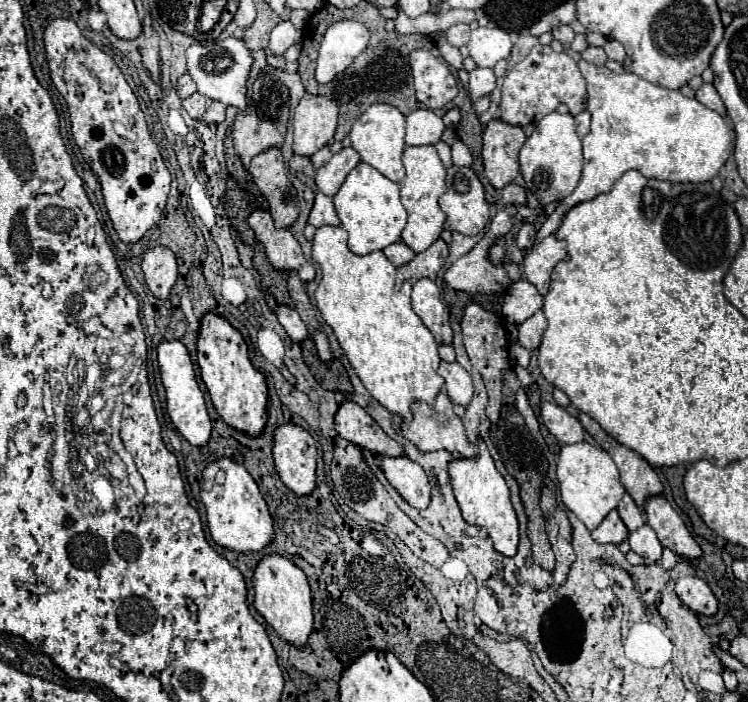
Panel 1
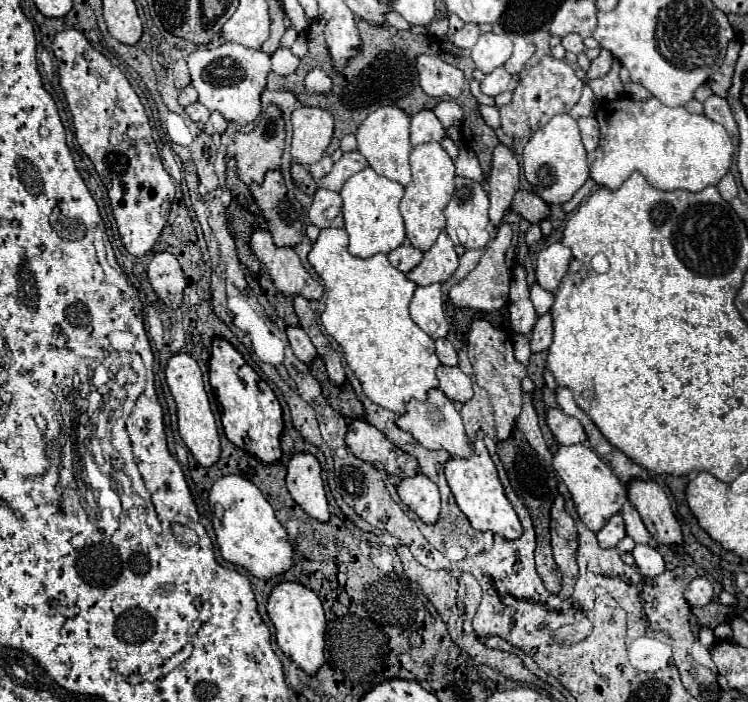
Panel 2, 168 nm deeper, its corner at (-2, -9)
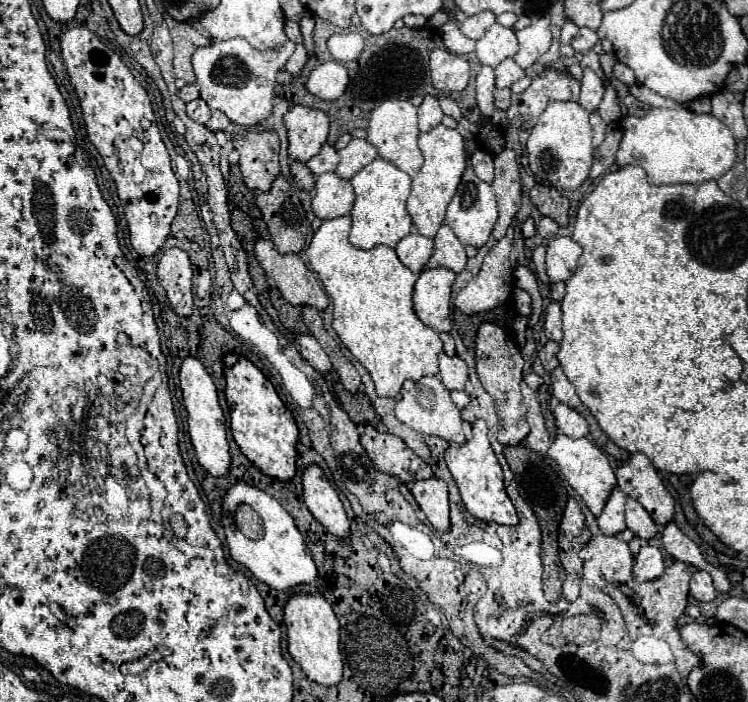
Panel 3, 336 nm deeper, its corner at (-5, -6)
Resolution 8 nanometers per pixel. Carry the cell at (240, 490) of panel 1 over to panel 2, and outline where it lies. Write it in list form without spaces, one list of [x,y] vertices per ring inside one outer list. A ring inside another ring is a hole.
[[[236,474],[222,476],[214,482],[208,504],[214,508],[212,524],[224,560],[246,568],[250,574],[262,580],[268,580],[290,568],[292,544],[288,542],[286,530],[278,522],[272,506],[266,502],[262,492],[248,478]]]

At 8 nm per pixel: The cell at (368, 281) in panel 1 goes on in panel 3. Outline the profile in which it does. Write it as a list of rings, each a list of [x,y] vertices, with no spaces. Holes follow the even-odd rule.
[[[339,217],[339,219],[327,219],[321,223],[321,227],[315,231],[311,245],[305,251],[311,269],[319,275],[327,295],[333,299],[335,307],[335,319],[333,329],[343,341],[343,345],[353,353],[353,357],[371,373],[377,395],[379,397],[401,397],[401,385],[403,381],[419,381],[423,375],[437,375],[437,355],[443,349],[443,343],[439,335],[427,327],[413,309],[413,287],[419,279],[417,273],[409,271],[397,257],[393,247],[379,245],[375,249],[357,249],[349,243],[349,227],[351,217]]]

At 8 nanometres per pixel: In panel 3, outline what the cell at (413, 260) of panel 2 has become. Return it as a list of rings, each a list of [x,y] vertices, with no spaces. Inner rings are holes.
[[[411,233],[395,245],[395,251],[405,267],[409,267],[413,273],[421,273],[433,253],[433,239],[419,233]]]

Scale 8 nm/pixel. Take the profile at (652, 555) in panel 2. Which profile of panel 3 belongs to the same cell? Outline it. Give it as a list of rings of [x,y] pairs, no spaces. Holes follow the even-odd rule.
[[[643,543],[641,551],[635,557],[635,565],[633,565],[635,581],[639,581],[639,583],[653,581],[663,575],[663,569],[665,569],[665,563],[663,563],[663,555],[661,555],[659,547]]]

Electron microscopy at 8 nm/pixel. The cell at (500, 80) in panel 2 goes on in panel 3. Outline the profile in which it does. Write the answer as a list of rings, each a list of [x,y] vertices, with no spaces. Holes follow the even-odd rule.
[[[505,59],[505,61],[501,61],[499,67],[495,69],[495,77],[497,77],[495,85],[497,85],[499,89],[511,87],[511,85],[513,85],[515,81],[519,81],[523,75],[525,75],[525,69],[521,69],[513,59]]]

